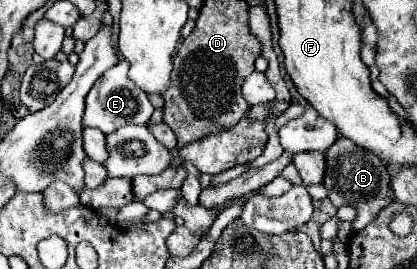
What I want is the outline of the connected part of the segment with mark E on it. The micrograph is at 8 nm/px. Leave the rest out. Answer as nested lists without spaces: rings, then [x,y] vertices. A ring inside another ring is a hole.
[[[121,61],[115,67],[111,67],[111,71],[105,71],[101,75],[101,79],[97,79],[87,95],[87,107],[85,107],[85,115],[83,115],[83,125],[85,127],[95,127],[99,131],[103,131],[105,135],[111,131],[117,131],[123,125],[145,125],[151,115],[153,115],[153,105],[147,99],[145,91],[135,87],[135,83],[131,83],[131,79],[127,77],[129,71],[129,63]]]

